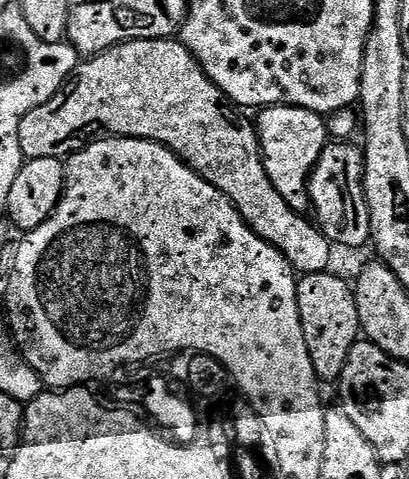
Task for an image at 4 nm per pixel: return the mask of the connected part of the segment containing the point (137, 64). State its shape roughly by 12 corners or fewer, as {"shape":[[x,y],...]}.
{"shape":[[175,38],[129,39],[22,117],[25,160],[163,143],[293,271],[334,245]]}

